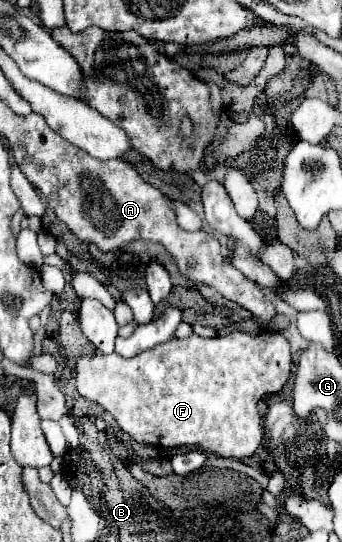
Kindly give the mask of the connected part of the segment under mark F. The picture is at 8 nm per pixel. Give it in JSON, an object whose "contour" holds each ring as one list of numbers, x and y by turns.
{"contour":[[236,331,226,337,206,339,192,335,188,339,174,339,130,359,116,353,82,357,76,363,76,387,82,397,102,405,118,421,120,429,140,443,156,447,194,447,228,459,244,459,258,449,264,437,258,401,264,395,278,393,288,381,290,369,290,343,280,331,262,335]]}

